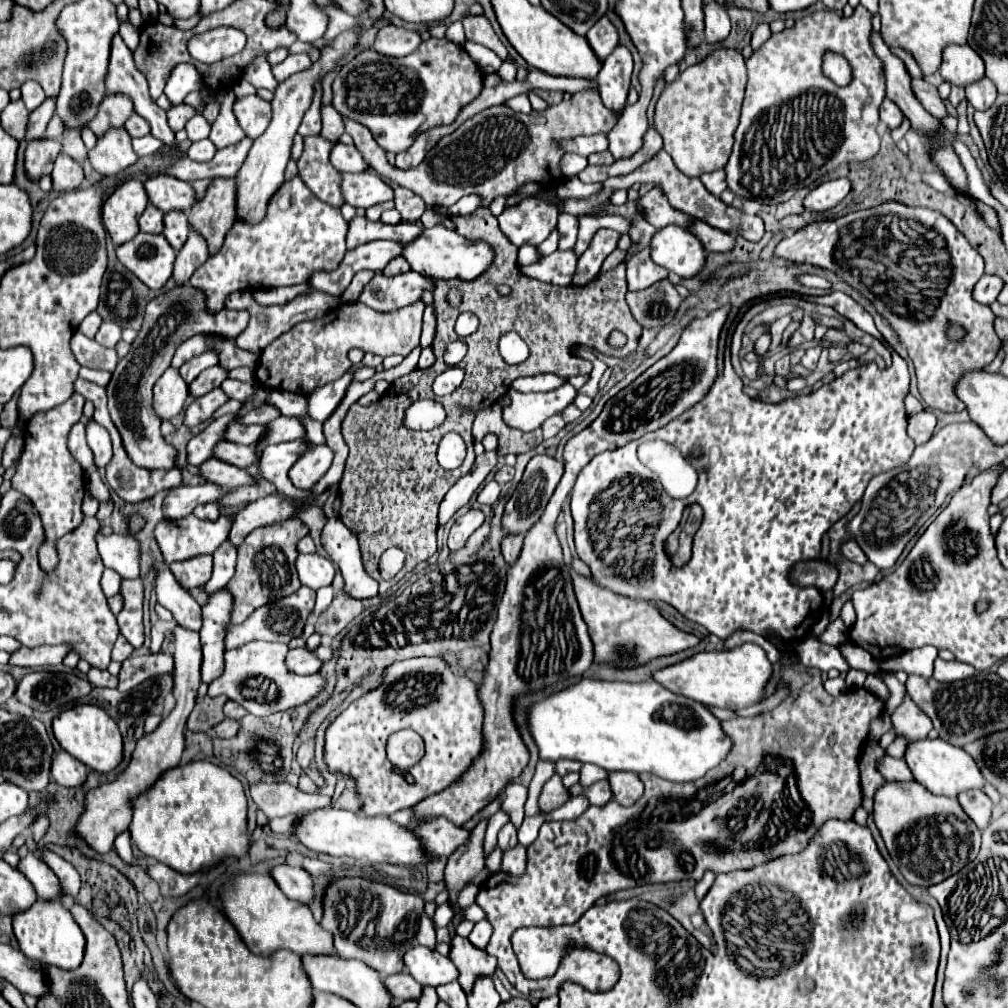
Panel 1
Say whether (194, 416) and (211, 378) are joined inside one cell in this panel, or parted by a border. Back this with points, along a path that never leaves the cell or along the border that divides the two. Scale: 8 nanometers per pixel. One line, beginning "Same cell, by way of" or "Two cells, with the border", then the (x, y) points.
Two cells, with the border (195, 399), (201, 398), (203, 397), (203, 395), (207, 395), (207, 393), (210, 393), (212, 390), (215, 390), (217, 387), (221, 386)

